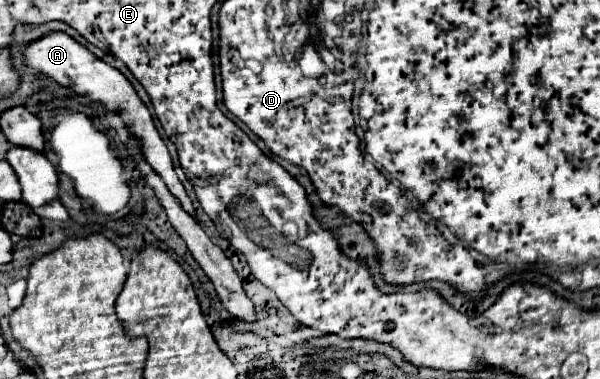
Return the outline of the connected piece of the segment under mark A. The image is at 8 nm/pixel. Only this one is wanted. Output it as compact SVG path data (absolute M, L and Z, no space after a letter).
M50 32L50 34L46 34L46 36L38 38L38 40L32 40L32 42L28 42L24 46L22 54L24 54L24 62L30 68L34 68L36 72L42 72L42 74L54 78L56 82L60 82L62 86L70 86L76 94L86 94L90 100L98 100L98 102L106 104L110 110L118 112L122 116L124 124L140 140L142 152L146 156L146 160L150 162L150 166L162 176L162 180L166 182L168 190L180 200L180 204L184 206L184 210L190 212L190 214L194 214L192 202L190 202L190 198L188 198L182 182L178 180L178 176L174 172L168 148L162 142L158 130L154 128L154 122L152 122L152 116L150 116L148 108L142 104L142 100L138 98L136 90L132 88L132 84L126 80L126 76L120 70L108 66L104 60L100 60L98 56L94 56L86 46L82 46L80 42L76 42L66 32Z

